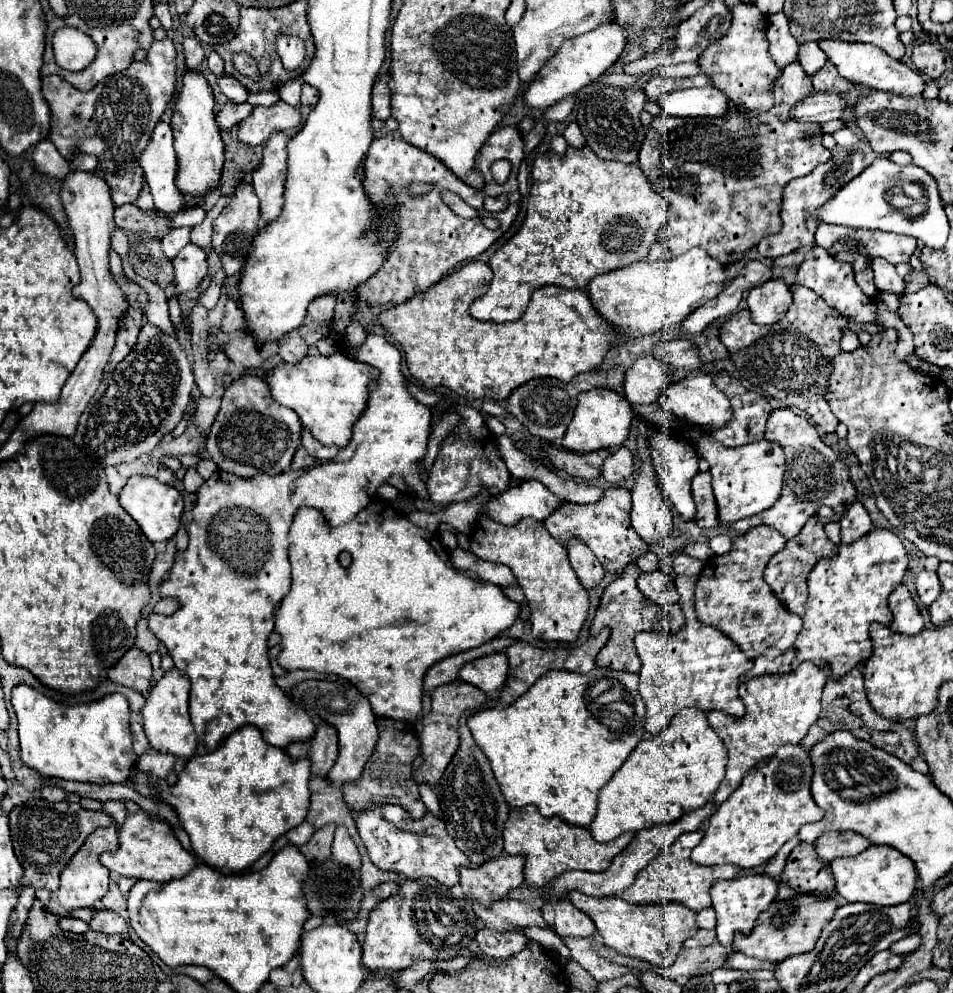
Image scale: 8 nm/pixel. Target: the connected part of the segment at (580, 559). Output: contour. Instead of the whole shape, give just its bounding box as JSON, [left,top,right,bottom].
[568,538,604,590]

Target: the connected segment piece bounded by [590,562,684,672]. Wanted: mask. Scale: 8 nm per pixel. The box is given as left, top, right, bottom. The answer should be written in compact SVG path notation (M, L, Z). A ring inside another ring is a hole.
M632 562L624 568L622 576L618 576L610 586L604 588L604 594L600 598L600 606L596 610L596 616L592 620L590 634L596 636L602 626L610 626L610 638L606 646L598 652L596 666L606 666L612 670L628 670L628 672L640 672L640 660L638 652L634 648L634 636L642 630L656 630L656 632L676 632L684 626L684 614L680 604L660 606L652 600L648 600L636 586L638 578L638 564Z

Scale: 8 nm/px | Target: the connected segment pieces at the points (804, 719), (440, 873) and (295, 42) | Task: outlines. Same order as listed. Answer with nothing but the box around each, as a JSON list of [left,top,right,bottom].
[[708,662,828,804],[356,804,470,886],[276,34,306,70]]

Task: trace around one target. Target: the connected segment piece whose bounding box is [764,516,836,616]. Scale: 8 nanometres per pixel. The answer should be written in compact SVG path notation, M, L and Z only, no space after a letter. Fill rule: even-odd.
M814 516L812 520L808 520L804 524L804 528L800 530L798 536L794 536L792 540L788 540L788 544L770 558L766 570L764 570L764 580L772 586L774 594L778 596L778 600L792 612L800 614L804 612L804 604L808 598L808 586L806 586L806 578L808 572L812 570L812 566L816 564L816 560L820 556L832 556L832 552L836 552L836 544L828 540L828 536L824 534L824 524Z

